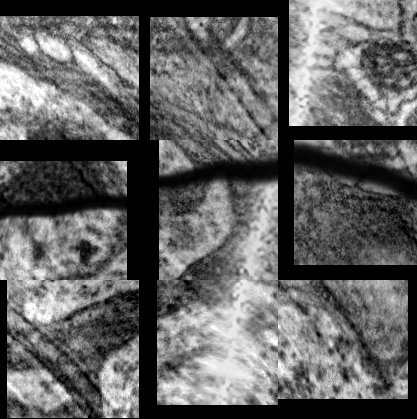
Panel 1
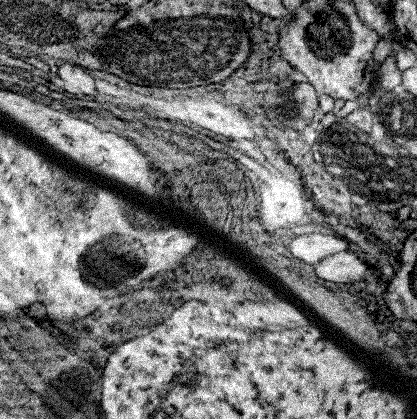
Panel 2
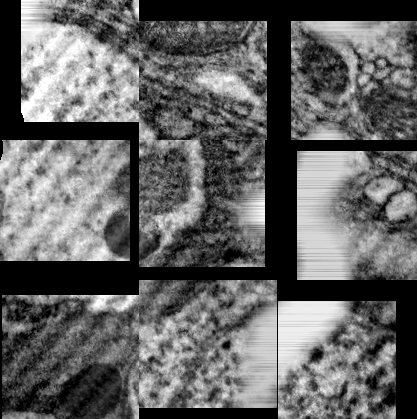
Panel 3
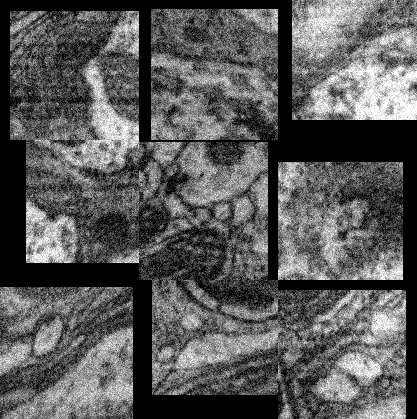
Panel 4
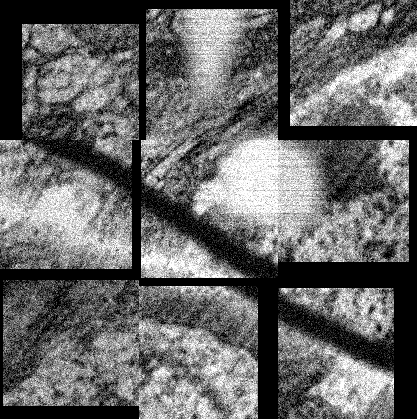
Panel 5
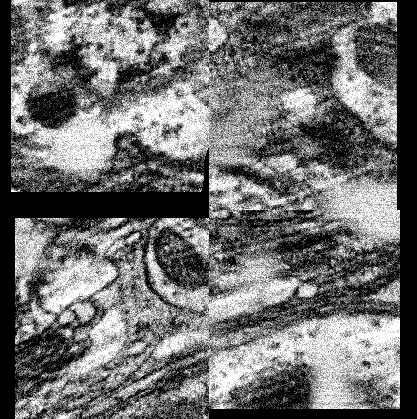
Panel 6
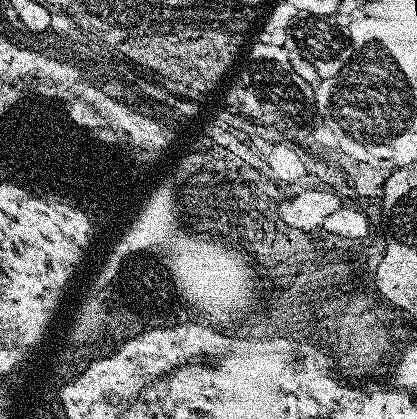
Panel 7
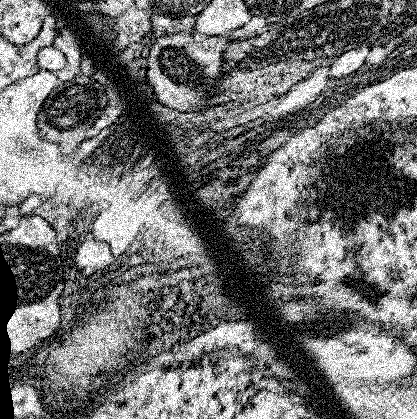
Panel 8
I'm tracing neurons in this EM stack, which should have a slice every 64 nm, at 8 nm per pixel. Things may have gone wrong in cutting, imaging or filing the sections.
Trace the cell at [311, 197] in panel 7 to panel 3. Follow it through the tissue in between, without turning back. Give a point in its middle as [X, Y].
[379, 190]

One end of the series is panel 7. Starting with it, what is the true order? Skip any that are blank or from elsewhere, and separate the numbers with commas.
7, 5, 1, 8, 6, 4, 2, 3

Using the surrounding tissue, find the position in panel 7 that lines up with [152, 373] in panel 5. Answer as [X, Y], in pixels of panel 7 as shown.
[187, 377]

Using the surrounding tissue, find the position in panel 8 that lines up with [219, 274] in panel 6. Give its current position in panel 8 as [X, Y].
[279, 77]

